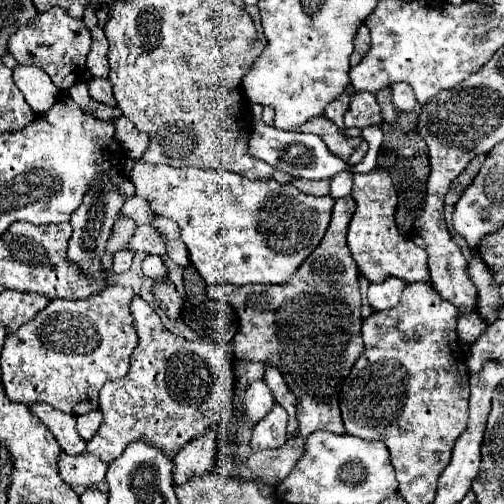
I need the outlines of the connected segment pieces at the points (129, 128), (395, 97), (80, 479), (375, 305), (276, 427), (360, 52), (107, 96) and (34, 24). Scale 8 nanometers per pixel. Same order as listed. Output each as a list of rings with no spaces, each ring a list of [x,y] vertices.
[[[120,116],[116,120],[116,140],[122,144],[122,148],[126,148],[126,156],[134,160],[142,158],[150,144],[148,136],[144,132],[138,132],[126,116]]]
[[[406,82],[394,84],[392,86],[392,102],[398,110],[404,110],[404,112],[416,110],[416,96],[414,96],[414,90],[410,88],[410,84],[406,84]]]
[[[84,452],[84,454],[78,454],[78,456],[62,454],[58,468],[60,468],[60,476],[66,478],[66,482],[70,486],[90,488],[90,486],[104,480],[108,466],[98,456]]]
[[[384,280],[382,284],[372,284],[368,288],[368,304],[372,310],[390,310],[394,308],[394,304],[398,304],[400,294],[404,290],[406,284],[402,284],[402,280]]]
[[[274,404],[272,410],[252,430],[252,450],[274,450],[286,444],[286,420],[286,410],[280,404]]]
[[[362,26],[354,38],[354,52],[350,56],[350,66],[358,64],[362,60],[362,56],[366,56],[368,46],[370,46],[370,34],[368,34],[368,28]]]
[[[92,78],[88,82],[88,94],[92,100],[96,102],[102,102],[106,106],[116,106],[116,98],[112,94],[112,84],[110,80],[104,80],[104,78]]]
[[[50,8],[48,12],[38,14],[34,20],[24,24],[10,36],[8,52],[18,60],[18,64],[30,64],[42,68],[52,78],[52,82],[62,92],[66,92],[86,74],[84,64],[90,52],[90,44],[92,38],[82,20],[68,16],[68,12],[62,12],[62,8]]]

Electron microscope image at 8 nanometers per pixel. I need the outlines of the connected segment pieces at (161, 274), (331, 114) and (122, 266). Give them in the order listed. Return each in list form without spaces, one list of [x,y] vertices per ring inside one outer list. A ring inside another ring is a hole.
[[[146,256],[144,258],[144,274],[148,274],[148,278],[154,278],[154,280],[168,278],[164,258],[162,256]]]
[[[350,94],[342,96],[342,100],[330,102],[330,104],[326,106],[326,110],[324,110],[324,116],[326,116],[328,120],[332,120],[338,128],[344,128],[344,112],[346,112],[346,108],[348,108],[348,98],[350,98]]]
[[[116,252],[116,266],[112,268],[110,274],[120,274],[120,272],[128,270],[130,264],[132,264],[132,256],[130,256],[130,252]]]

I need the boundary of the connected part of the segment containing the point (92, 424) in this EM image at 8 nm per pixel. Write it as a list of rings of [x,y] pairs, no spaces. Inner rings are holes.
[[[94,410],[94,412],[88,412],[88,414],[76,416],[76,420],[78,420],[78,434],[80,434],[80,438],[88,442],[98,432],[98,426],[102,422],[102,414],[98,410]]]

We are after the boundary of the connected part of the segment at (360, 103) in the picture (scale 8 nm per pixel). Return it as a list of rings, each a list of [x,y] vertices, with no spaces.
[[[356,92],[350,98],[350,108],[346,112],[346,128],[366,128],[380,124],[382,124],[382,114],[376,96],[370,92]]]

